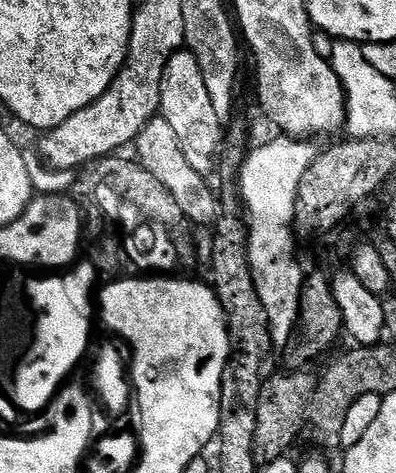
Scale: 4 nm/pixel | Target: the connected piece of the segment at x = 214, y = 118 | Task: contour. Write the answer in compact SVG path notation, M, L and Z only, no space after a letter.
M181 48L170 56L162 76L160 89L160 114L174 128L178 135L178 144L182 144L182 153L186 161L194 167L194 172L205 176L218 166L222 154L222 143L226 138L222 119L214 112L214 103L210 100L210 92L206 92L206 80L202 80L202 68L198 68L198 60L186 48Z

